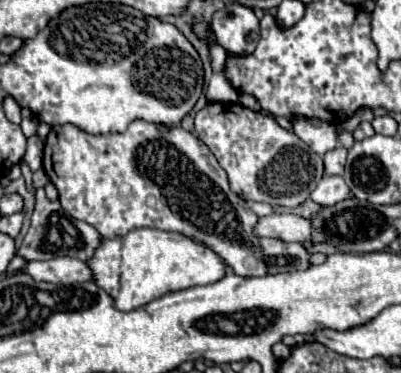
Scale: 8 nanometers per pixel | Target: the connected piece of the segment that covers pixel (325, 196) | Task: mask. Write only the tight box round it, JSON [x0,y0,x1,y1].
[311,175,349,207]

